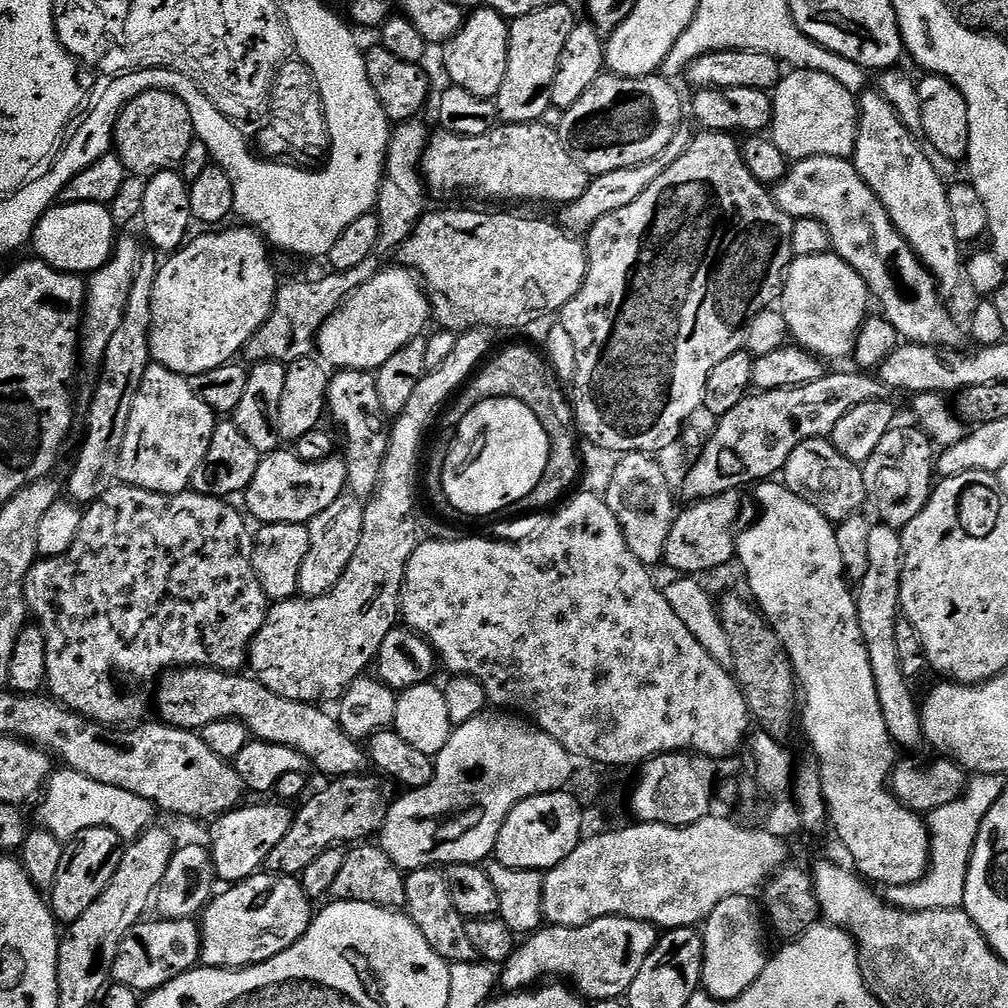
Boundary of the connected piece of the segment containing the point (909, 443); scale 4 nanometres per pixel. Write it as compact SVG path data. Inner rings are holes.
M894 426L884 433L878 446L874 446L874 454L862 465L867 503L880 515L879 523L897 530L903 530L922 514L934 487L934 445L919 427L911 427Z

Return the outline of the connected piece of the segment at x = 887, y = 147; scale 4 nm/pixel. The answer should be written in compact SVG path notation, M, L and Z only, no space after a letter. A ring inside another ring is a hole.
M879 90L859 93L860 121L856 127L854 163L858 174L874 190L874 194L886 206L890 222L906 238L906 242L918 254L918 258L932 271L941 293L948 294L962 284L962 246L954 238L954 222L950 222L950 198L948 186L937 177L929 159L923 154L921 141L912 136L902 124L894 106Z

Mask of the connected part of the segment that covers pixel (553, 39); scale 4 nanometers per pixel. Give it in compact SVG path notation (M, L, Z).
M554 2L545 8L534 10L525 16L517 16L508 26L508 61L506 78L494 97L496 115L505 124L535 124L543 121L546 112L552 108L550 86L554 86L554 74L558 74L558 58L570 30L578 22L568 4Z

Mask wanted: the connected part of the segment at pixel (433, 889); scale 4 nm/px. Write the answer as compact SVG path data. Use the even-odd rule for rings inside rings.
M439 867L419 868L416 872L407 873L406 914L414 926L422 930L422 938L426 938L426 942L430 942L432 949L449 965L477 959L474 946L470 946L470 938L466 938L465 917L456 912L454 898L450 898L447 875Z

